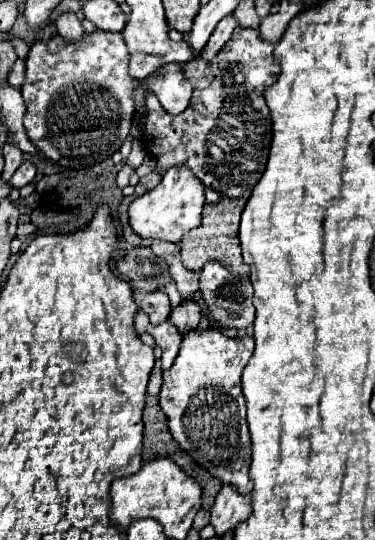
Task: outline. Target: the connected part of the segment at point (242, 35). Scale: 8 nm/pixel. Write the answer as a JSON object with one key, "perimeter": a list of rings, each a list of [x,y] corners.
{"perimeter":[[[237,27],[233,37],[227,41],[225,49],[229,49],[229,63],[207,63],[199,57],[185,65],[185,75],[193,85],[193,97],[189,107],[181,115],[165,113],[159,101],[155,101],[155,95],[147,93],[145,105],[149,113],[145,121],[143,145],[157,159],[155,171],[141,177],[141,185],[147,191],[159,185],[163,179],[163,173],[175,165],[187,165],[205,187],[219,191],[227,197],[239,197],[243,191],[253,189],[255,183],[261,179],[267,165],[269,147],[271,147],[271,115],[265,105],[263,91],[277,81],[273,43],[261,39],[259,29]]]}

